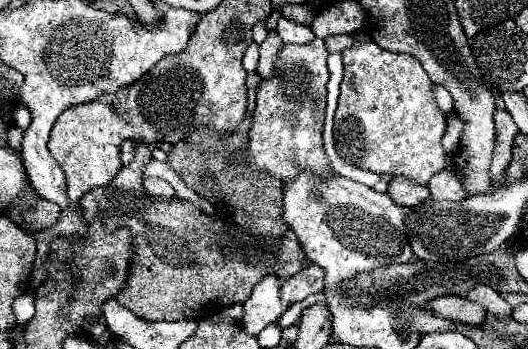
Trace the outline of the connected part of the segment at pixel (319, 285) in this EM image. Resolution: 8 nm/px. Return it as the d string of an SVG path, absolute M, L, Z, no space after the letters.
M309 264L307 268L303 268L301 272L297 272L295 276L291 276L283 282L281 298L287 304L305 300L311 294L323 292L323 280L325 280L323 268L319 268L317 264Z

